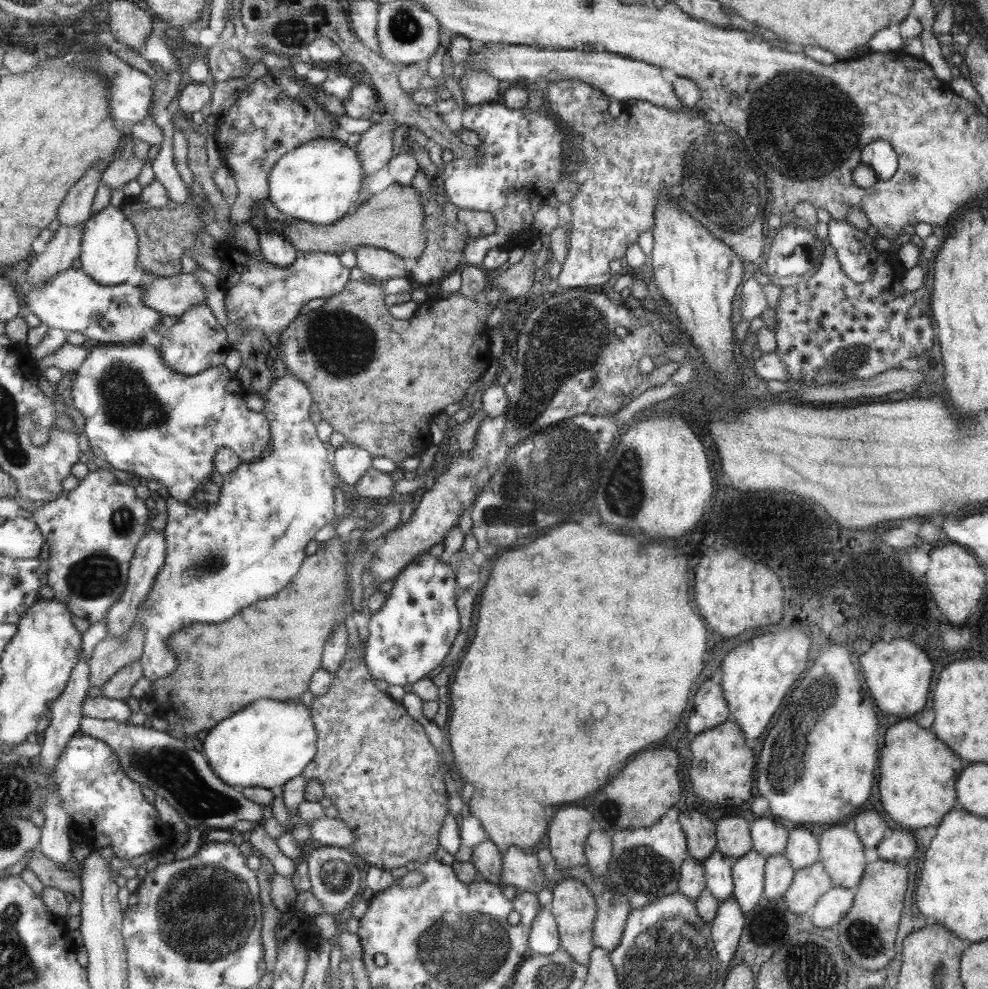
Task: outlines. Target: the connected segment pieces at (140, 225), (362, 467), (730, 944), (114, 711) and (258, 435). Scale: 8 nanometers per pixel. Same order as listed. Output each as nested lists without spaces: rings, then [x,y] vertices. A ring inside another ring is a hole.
[[[140,198],[129,199],[122,211],[133,222],[137,236],[137,269],[155,277],[176,276],[181,273],[181,256],[190,253],[197,244],[197,235],[202,231],[201,208],[192,201],[173,203],[167,201],[163,207],[153,208]]]
[[[345,440],[339,448],[333,449],[333,467],[342,482],[349,486],[354,486],[365,474],[371,465],[371,459],[367,451]]]
[[[733,896],[718,904],[710,924],[712,940],[716,942],[717,960],[721,960],[721,966],[726,970],[744,930],[744,913]]]
[[[87,697],[83,700],[83,717],[99,718],[99,720],[115,720],[127,724],[127,718],[135,711],[135,703],[130,699],[121,700],[105,697]]]
[[[144,339],[132,343],[130,346],[118,346],[118,344],[105,343],[105,344],[93,344],[91,345],[91,351],[89,358],[85,360],[83,365],[76,372],[76,380],[73,382],[73,399],[75,399],[75,407],[83,413],[87,423],[85,424],[84,431],[89,438],[89,445],[92,453],[105,460],[105,462],[112,465],[119,470],[128,471],[139,477],[142,482],[149,480],[157,480],[167,488],[169,497],[173,497],[175,500],[187,502],[190,496],[193,496],[196,487],[200,483],[204,483],[207,480],[211,480],[211,471],[214,466],[214,458],[219,448],[231,449],[243,463],[256,461],[261,452],[263,452],[263,446],[269,444],[269,431],[271,426],[268,424],[268,419],[263,416],[261,412],[253,412],[245,406],[243,402],[243,395],[245,391],[238,390],[236,388],[236,380],[234,374],[231,374],[226,368],[221,365],[207,370],[203,370],[199,375],[184,376],[168,368],[164,360],[161,357],[160,350],[151,346]]]

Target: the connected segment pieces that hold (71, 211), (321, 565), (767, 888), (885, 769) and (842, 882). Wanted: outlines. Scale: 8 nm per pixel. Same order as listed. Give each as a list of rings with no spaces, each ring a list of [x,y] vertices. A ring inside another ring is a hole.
[[[98,165],[89,168],[85,176],[72,186],[58,214],[61,225],[79,226],[91,218],[97,191],[102,185],[104,167]]]
[[[338,536],[320,542],[318,543],[317,550],[312,555],[306,556],[304,562],[300,564],[300,568],[296,575],[293,576],[292,582],[285,586],[285,592],[277,592],[277,594],[271,595],[268,599],[261,599],[257,604],[251,604],[249,608],[243,608],[241,612],[237,612],[237,616],[233,616],[233,620],[225,620],[225,624],[203,624],[203,628],[201,628],[201,624],[189,623],[187,626],[183,626],[177,634],[170,636],[168,644],[170,646],[173,644],[173,652],[177,652],[177,668],[169,676],[163,676],[155,681],[151,681],[152,692],[150,694],[156,706],[154,714],[167,722],[165,733],[191,746],[191,740],[195,738],[197,732],[211,730],[219,720],[223,720],[223,718],[239,712],[241,708],[249,706],[249,702],[253,702],[255,698],[287,701],[289,698],[295,698],[301,692],[305,692],[311,684],[313,674],[316,674],[317,670],[320,670],[323,665],[324,646],[329,640],[329,635],[333,634],[339,623],[345,624],[346,614],[353,614],[354,610],[351,605],[349,590],[345,588],[349,581],[348,567],[350,566],[350,559],[350,556],[343,551],[342,542]]]
[[[784,855],[767,857],[764,866],[764,895],[767,900],[773,900],[776,895],[782,895],[789,888],[794,872],[791,862]]]
[[[911,718],[911,722],[901,720],[897,724],[893,724],[887,732],[887,738],[882,739],[881,768],[879,768],[879,794],[881,794],[881,808],[887,812],[887,816],[903,826],[903,830],[915,830],[917,828],[925,828],[925,826],[937,826],[941,819],[948,814],[949,810],[955,804],[957,776],[963,770],[961,758],[951,752],[947,745],[943,746],[936,734],[929,729],[923,729],[915,724],[915,720]]]
[[[833,826],[824,830],[820,840],[820,858],[824,865],[825,873],[832,878],[832,886],[841,888],[855,888],[864,876],[864,868],[867,866],[864,860],[864,844],[850,826]]]

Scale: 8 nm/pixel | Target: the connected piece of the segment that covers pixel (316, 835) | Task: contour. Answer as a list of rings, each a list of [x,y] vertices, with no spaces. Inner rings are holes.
[[[325,816],[311,823],[311,839],[317,840],[322,846],[348,848],[355,834],[341,820]]]

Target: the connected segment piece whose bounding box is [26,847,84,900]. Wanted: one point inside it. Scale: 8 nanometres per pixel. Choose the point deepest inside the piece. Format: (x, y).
(51, 875)

